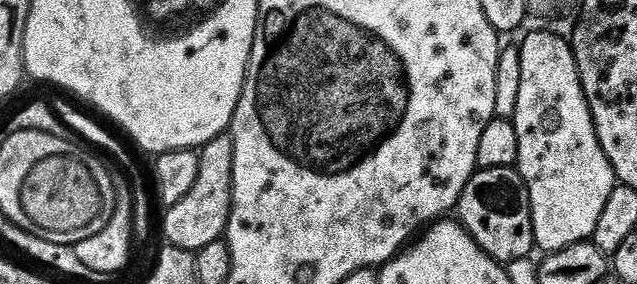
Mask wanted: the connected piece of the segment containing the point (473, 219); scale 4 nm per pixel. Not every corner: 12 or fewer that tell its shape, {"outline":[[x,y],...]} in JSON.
{"outline":[[517,168],[475,171],[456,217],[503,267],[535,252]]}

